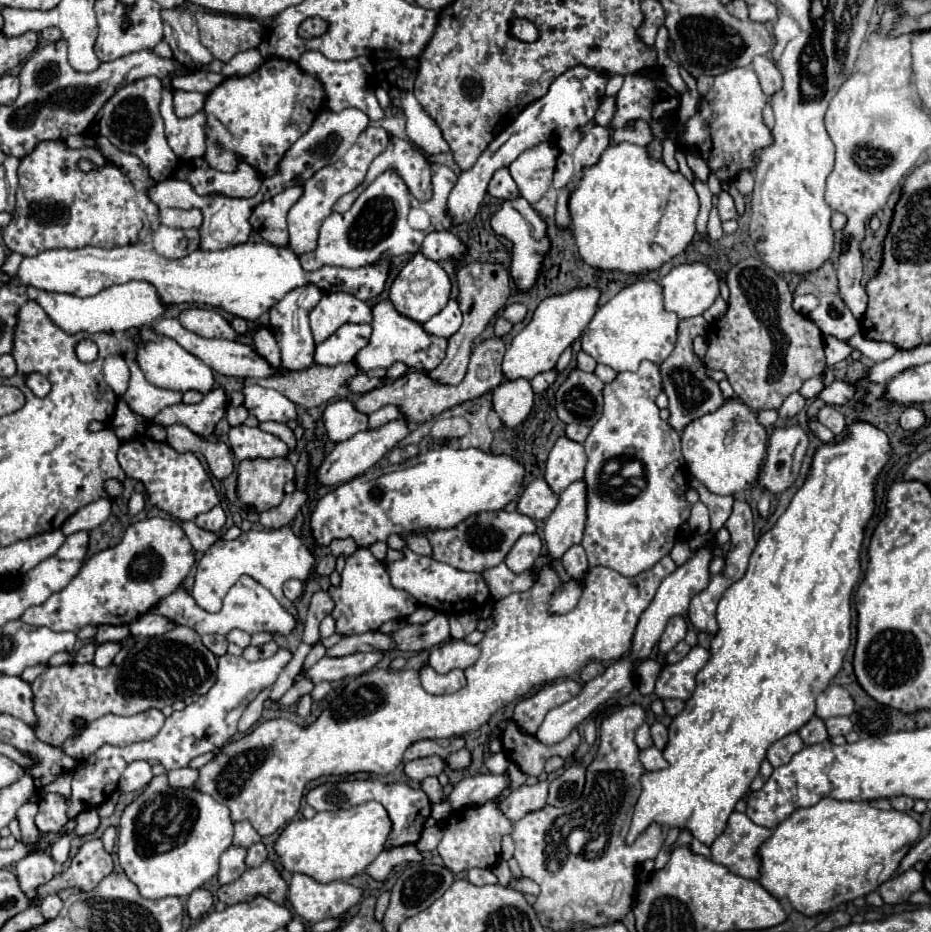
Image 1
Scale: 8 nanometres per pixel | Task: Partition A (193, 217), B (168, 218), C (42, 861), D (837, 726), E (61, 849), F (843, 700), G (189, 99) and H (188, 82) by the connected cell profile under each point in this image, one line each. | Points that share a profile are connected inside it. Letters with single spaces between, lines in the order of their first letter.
A B
C
D
E
F
G
H

